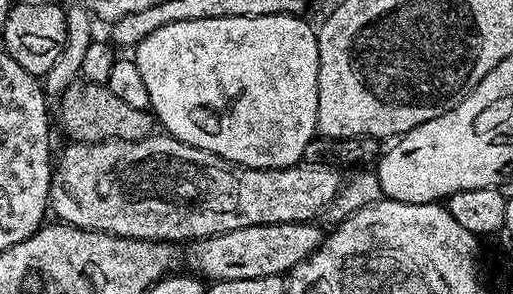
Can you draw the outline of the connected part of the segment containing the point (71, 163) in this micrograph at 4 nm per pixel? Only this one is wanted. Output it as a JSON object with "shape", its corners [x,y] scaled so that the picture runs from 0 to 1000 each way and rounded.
{"shape":[[[294,459],[279,480],[197,480],[193,493],[131,490],[121,537],[111,537],[97,605],[97,711],[115,755],[144,765],[152,779],[179,779],[195,793],[218,793],[226,806],[263,806],[275,820],[322,813],[333,827],[368,827],[390,806],[411,806],[423,793],[460,786],[468,772],[499,772],[501,765],[528,765],[530,759],[577,759],[579,752],[612,752],[647,690],[647,677],[671,626],[661,578],[649,558],[602,561],[583,554],[559,575],[474,575],[468,561],[456,561],[439,548],[433,534],[413,527],[396,507],[384,507],[345,480],[329,459]]]}

